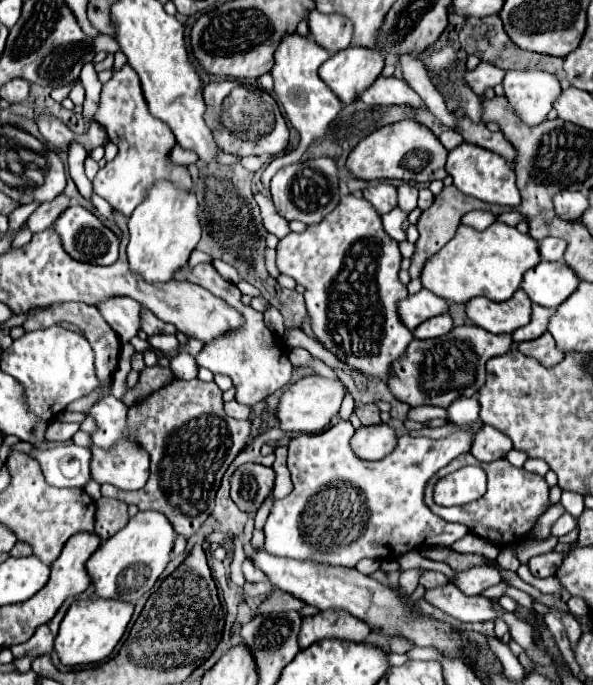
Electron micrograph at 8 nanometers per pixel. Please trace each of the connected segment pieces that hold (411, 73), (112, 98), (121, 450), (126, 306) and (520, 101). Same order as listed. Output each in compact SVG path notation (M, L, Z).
M400 55L400 67L402 67L402 73L404 73L404 79L408 81L408 85L422 97L422 101L426 103L426 107L450 129L458 131L460 127L460 121L456 119L454 113L448 111L448 107L444 105L444 97L438 93L436 85L434 85L434 79L428 77L424 65L412 57L412 55Z
M128 65L120 71L114 71L114 77L104 83L96 121L104 125L106 131L116 131L118 155L98 171L94 179L94 191L104 197L118 213L130 217L132 211L148 197L148 189L158 181L170 181L182 191L194 191L188 169L184 165L174 165L168 157L170 149L176 145L174 133L166 123L150 115L146 99L142 97L138 75Z
M118 445L110 453L102 449L92 449L92 479L110 483L124 491L142 489L148 481L150 459L148 453L138 445Z
M108 297L96 307L122 343L128 343L138 333L138 313L142 307L138 301L130 297Z
M540 69L508 71L502 85L506 99L528 125L542 123L562 91L558 79Z

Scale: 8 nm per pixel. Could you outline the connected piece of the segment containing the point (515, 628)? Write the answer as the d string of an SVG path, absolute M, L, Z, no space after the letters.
M492 599L492 603L496 605L496 609L500 611L500 619L504 619L506 623L508 623L508 627L510 627L510 635L512 635L512 639L520 645L520 647L524 647L526 651L532 651L532 649L536 649L536 641L534 641L534 633L532 633L532 627L530 625L526 625L526 621L520 621L518 617L514 617L512 613L508 613L508 611L504 611L502 607L498 607L498 599Z

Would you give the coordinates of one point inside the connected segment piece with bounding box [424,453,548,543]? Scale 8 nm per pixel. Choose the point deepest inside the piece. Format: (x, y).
(516, 497)

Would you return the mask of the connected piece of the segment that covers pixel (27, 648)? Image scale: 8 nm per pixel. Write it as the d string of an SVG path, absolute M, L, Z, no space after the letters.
M40 625L30 641L10 647L10 651L14 653L16 659L26 657L26 655L30 655L34 659L34 657L40 657L40 655L48 655L52 651L52 647L54 647L54 635L50 633L48 625Z

